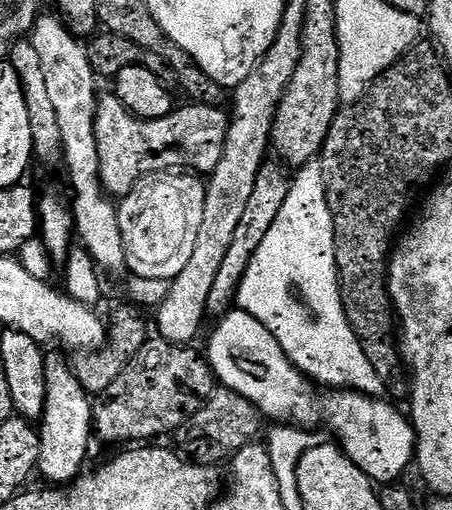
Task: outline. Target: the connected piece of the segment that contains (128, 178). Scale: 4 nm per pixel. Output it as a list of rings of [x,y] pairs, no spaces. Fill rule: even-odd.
[[[115,94],[101,95],[96,101],[96,121],[94,134],[98,142],[98,166],[100,184],[105,193],[113,198],[123,198],[131,194],[136,183],[144,176],[155,176],[158,172],[191,170],[196,174],[211,174],[222,162],[226,136],[228,134],[229,113],[224,108],[211,108],[205,104],[185,103],[185,108],[177,107],[166,118],[140,120],[122,106]]]

